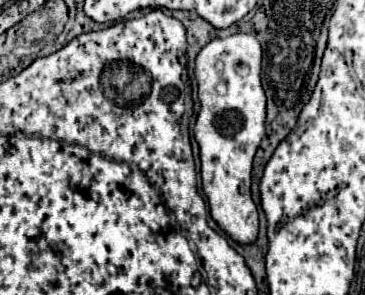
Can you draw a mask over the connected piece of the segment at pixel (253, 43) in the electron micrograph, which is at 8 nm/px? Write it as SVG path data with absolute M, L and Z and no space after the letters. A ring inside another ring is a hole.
M239 32L225 38L213 38L197 54L195 66L201 102L201 110L195 122L195 140L201 148L203 192L209 200L213 220L239 244L253 244L259 234L259 210L251 198L251 164L259 142L265 136L265 90L261 86L261 58L263 50L257 38Z

